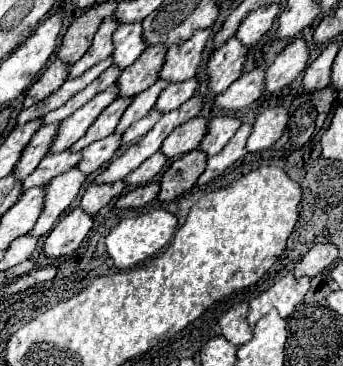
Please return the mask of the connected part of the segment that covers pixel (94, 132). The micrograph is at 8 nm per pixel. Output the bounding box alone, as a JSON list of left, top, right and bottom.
[70,96,132,152]

